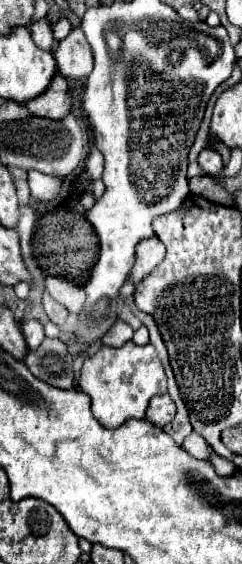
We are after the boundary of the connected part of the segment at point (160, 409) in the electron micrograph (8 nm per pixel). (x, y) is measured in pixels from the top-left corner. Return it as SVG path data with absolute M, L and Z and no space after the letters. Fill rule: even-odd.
M158 394L148 406L146 420L152 420L156 426L166 426L176 416L176 406L168 394Z

